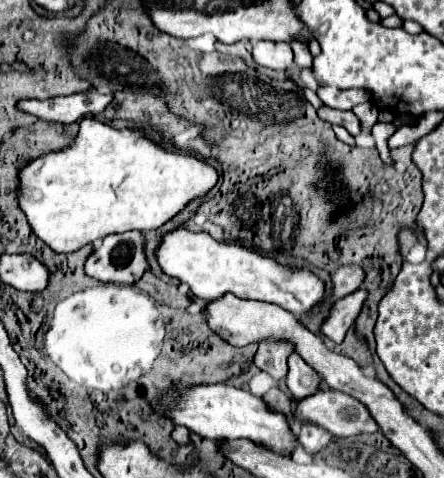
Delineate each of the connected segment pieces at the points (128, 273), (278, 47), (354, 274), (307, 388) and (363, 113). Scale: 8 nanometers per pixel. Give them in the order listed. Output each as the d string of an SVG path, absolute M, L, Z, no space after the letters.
M144 232L106 236L86 260L86 274L100 282L136 284L148 270Z
M260 40L254 44L254 60L272 70L290 70L294 64L294 52L288 42Z
M342 266L332 274L334 282L334 298L344 298L358 290L366 278L366 272L360 266Z
M292 352L292 354L288 356L288 366L290 366L290 372L288 372L288 376L286 376L286 386L288 386L288 390L290 390L296 398L312 396L312 394L318 390L320 376L318 376L296 352Z
M366 102L366 104L354 106L352 112L360 118L360 122L362 122L362 132L370 132L372 126L376 124L376 118L378 118L378 106L374 106L372 102Z

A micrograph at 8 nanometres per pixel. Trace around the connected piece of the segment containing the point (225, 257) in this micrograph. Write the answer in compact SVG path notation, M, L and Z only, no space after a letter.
M178 228L166 234L162 246L158 248L158 262L168 276L186 282L190 290L206 302L218 300L228 292L242 300L262 300L278 304L294 316L302 316L310 314L320 302L324 302L326 296L326 284L314 272L280 264L242 244L216 242L206 232L194 234L186 228Z

